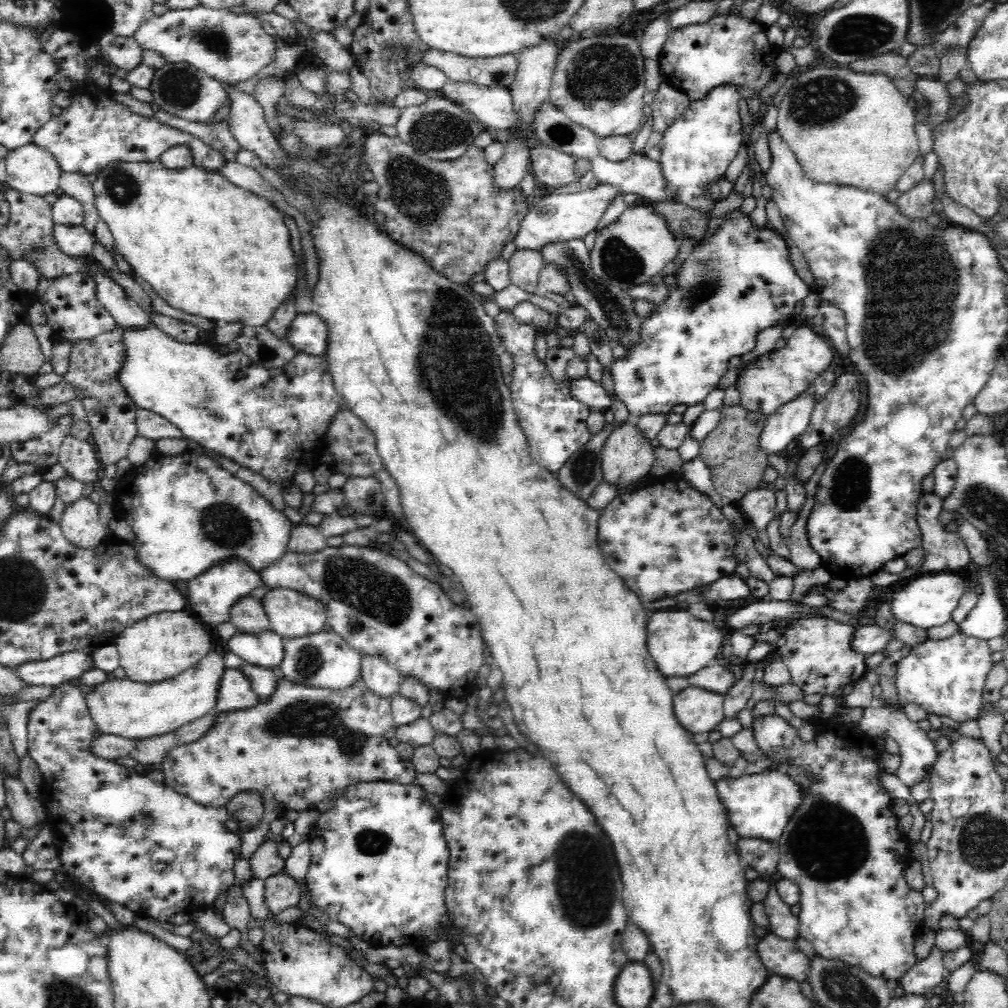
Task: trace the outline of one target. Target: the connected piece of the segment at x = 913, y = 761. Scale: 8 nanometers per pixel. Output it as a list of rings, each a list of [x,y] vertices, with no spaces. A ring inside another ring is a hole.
[[[882,703],[877,707],[869,707],[865,710],[860,719],[860,726],[862,734],[867,738],[890,736],[890,738],[894,738],[898,743],[901,764],[894,775],[900,779],[900,782],[910,787],[912,784],[920,782],[922,778],[930,777],[937,760],[935,744],[928,739],[926,731],[920,729],[917,723],[907,717],[902,706],[895,708]]]

